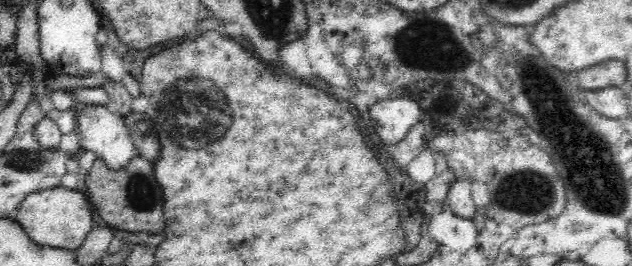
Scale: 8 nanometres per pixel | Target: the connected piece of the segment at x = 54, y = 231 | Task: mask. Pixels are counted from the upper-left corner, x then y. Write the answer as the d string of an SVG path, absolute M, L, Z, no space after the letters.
M63 186L29 194L18 206L16 221L23 227L28 237L47 249L76 250L84 242L92 229L93 207L87 195L81 190L72 191Z

